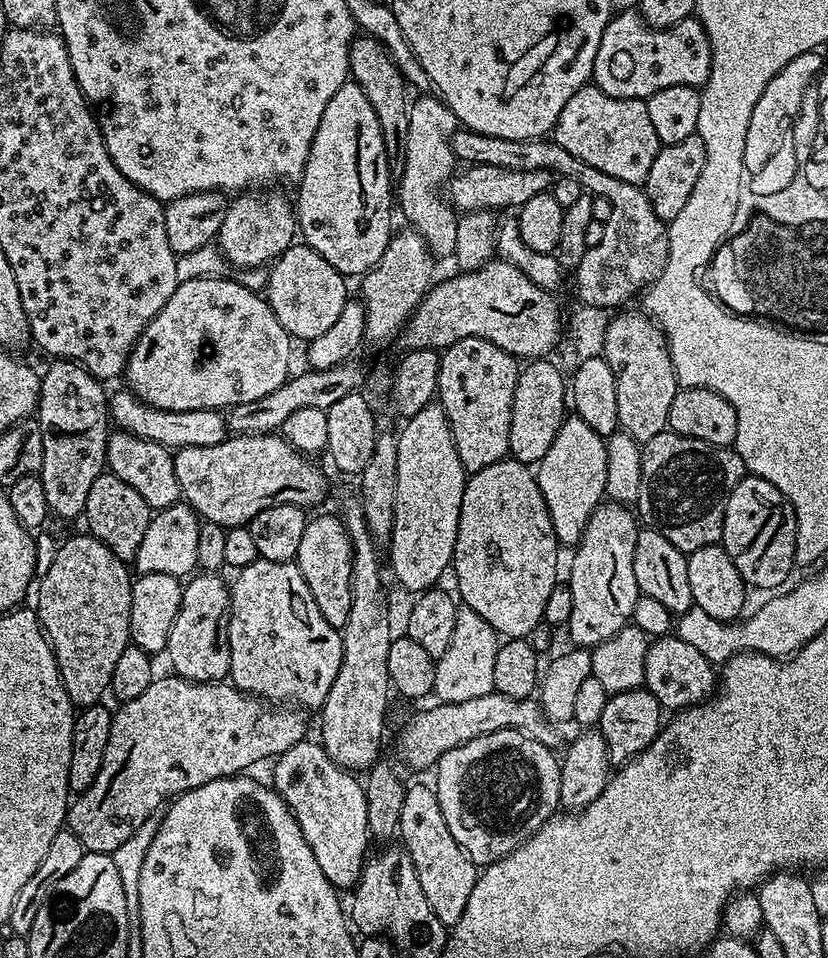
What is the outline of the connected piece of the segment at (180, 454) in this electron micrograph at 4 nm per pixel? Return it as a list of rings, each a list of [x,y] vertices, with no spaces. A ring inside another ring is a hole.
[[[232,434],[214,446],[186,446],[175,449],[172,458],[174,474],[178,474],[181,497],[196,511],[197,516],[207,523],[220,524],[226,530],[247,526],[255,516],[262,514],[262,510],[270,510],[270,506],[293,504],[308,510],[311,509],[311,504],[322,503],[328,480],[324,477],[323,470],[312,460],[315,459],[299,452],[280,434]]]

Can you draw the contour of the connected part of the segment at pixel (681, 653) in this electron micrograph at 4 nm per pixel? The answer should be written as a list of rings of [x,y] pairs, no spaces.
[[[675,634],[655,637],[648,645],[645,654],[645,678],[643,687],[647,688],[654,698],[658,698],[661,709],[683,710],[691,708],[694,704],[703,704],[705,699],[713,695],[718,684],[717,669],[703,656],[695,646],[682,642],[682,638]]]

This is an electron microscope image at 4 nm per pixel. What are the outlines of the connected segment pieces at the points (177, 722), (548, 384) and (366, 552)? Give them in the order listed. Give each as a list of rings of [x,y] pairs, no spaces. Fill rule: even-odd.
[[[167,674],[161,678],[153,679],[150,686],[146,686],[146,690],[142,690],[142,694],[138,694],[138,698],[123,701],[112,713],[112,725],[110,726],[110,742],[106,742],[106,758],[102,762],[102,770],[98,770],[98,778],[94,778],[94,782],[85,792],[79,793],[71,801],[68,809],[68,818],[66,826],[74,834],[78,834],[78,842],[82,842],[85,852],[106,852],[113,854],[118,850],[122,842],[130,840],[130,836],[138,830],[147,819],[155,817],[173,798],[180,796],[183,792],[194,790],[198,786],[206,786],[206,782],[214,782],[218,778],[226,778],[227,776],[238,776],[247,773],[248,768],[252,768],[255,764],[260,764],[263,760],[271,761],[273,758],[283,754],[286,750],[290,750],[290,746],[299,744],[305,739],[308,724],[304,721],[305,713],[297,710],[292,706],[273,706],[271,703],[265,702],[255,696],[249,696],[246,692],[239,692],[230,682],[217,682],[215,684],[199,684],[193,680],[184,680],[175,674]]]
[[[548,358],[529,359],[521,367],[520,377],[514,386],[508,451],[511,459],[529,466],[539,464],[546,450],[550,450],[550,444],[554,442],[570,404],[570,388],[566,376],[560,373],[558,365],[550,361]]]
[[[355,499],[344,504],[342,519],[352,543],[352,585],[350,586],[350,618],[342,629],[342,666],[338,678],[330,686],[320,716],[319,739],[328,757],[345,770],[367,770],[381,759],[380,739],[384,736],[384,719],[388,716],[388,663],[394,639],[392,620],[388,617],[388,596],[380,577],[382,552],[366,526],[366,518]]]

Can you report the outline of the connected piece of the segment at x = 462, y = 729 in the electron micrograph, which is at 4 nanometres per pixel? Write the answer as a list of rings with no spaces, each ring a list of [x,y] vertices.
[[[493,690],[479,698],[466,698],[466,702],[436,702],[433,705],[433,708],[410,717],[396,740],[396,756],[408,768],[431,769],[450,750],[474,738],[482,738],[482,734],[494,734],[498,730],[521,732],[553,750],[561,747],[560,732],[556,729],[559,727],[540,709],[540,701],[536,698],[510,698],[508,694]]]

